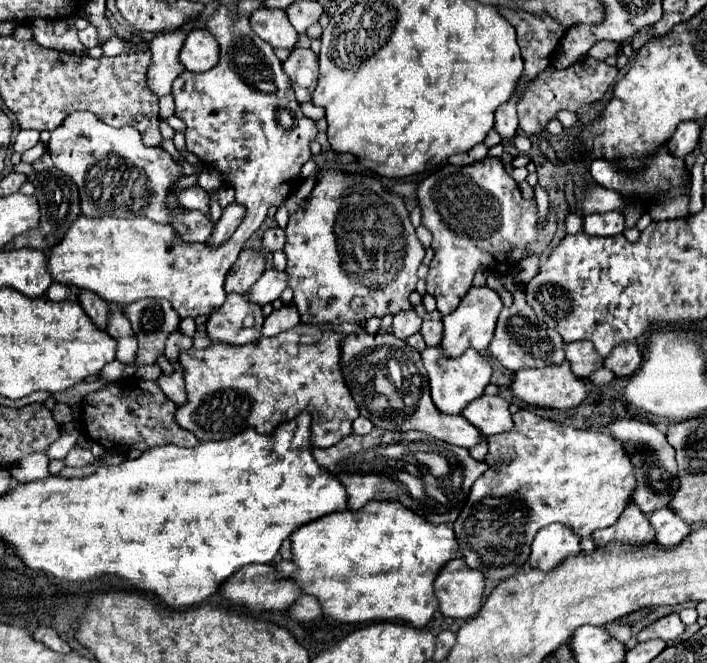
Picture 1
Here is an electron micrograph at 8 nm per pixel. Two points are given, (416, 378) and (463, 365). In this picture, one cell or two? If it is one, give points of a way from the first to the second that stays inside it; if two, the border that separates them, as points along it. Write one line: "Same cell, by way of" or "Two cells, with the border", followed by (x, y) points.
Two cells, with the border (421, 353), (422, 362), (429, 376), (431, 397), (436, 408), (445, 415), (461, 415)

